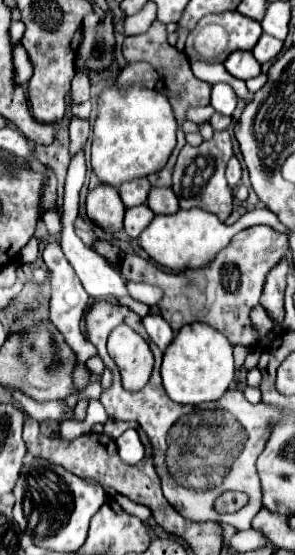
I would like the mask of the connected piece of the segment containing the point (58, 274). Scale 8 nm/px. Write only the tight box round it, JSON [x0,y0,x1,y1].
[43,242,95,392]

